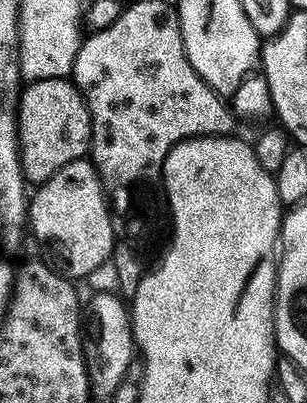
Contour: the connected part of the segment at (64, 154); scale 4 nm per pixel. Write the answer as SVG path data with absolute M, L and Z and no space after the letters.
M36 77L32 84L20 92L20 102L16 108L16 137L20 152L20 167L24 170L29 184L39 185L54 177L58 169L70 165L75 159L83 159L92 145L92 118L88 112L88 102L81 95L79 87L68 77Z

